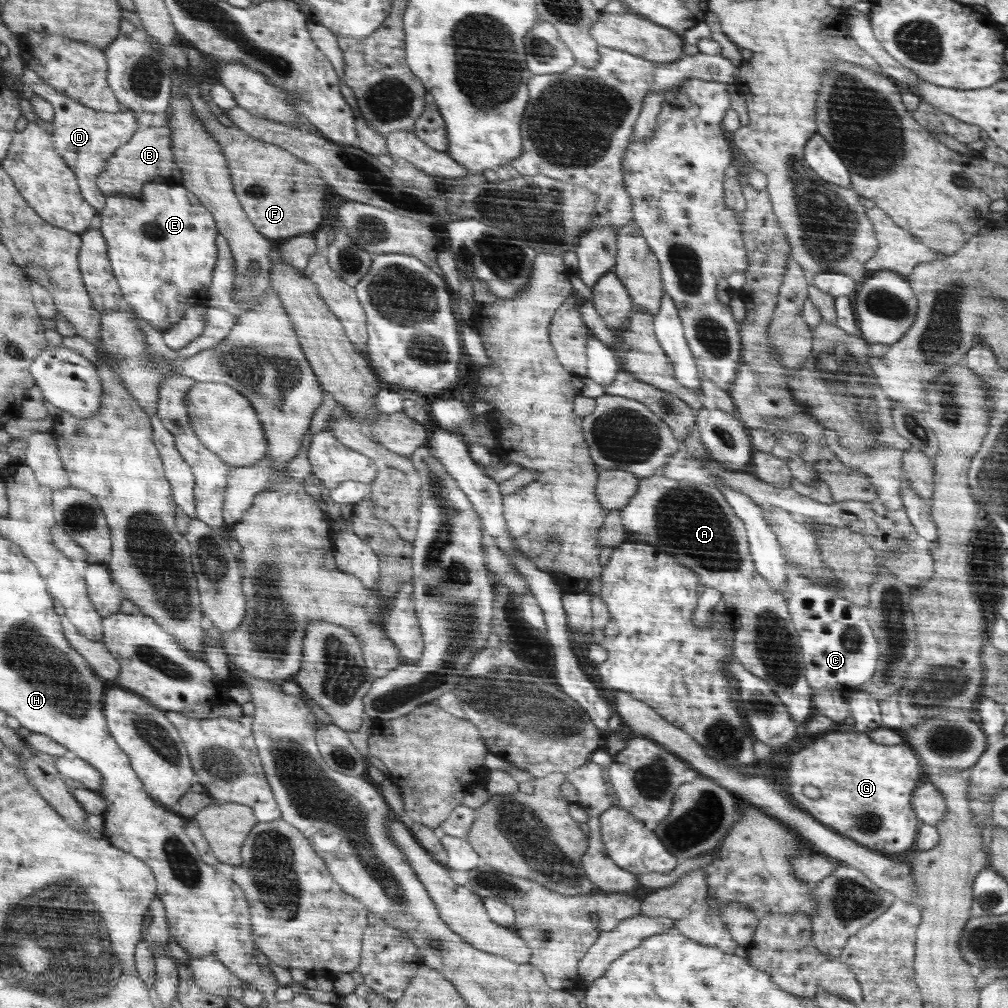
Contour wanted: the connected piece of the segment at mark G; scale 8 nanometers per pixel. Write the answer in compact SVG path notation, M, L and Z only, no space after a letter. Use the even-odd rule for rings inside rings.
M830 732L794 753L789 764L788 797L833 831L857 841L858 844L874 848L878 852L904 852L914 844L914 840L917 840L916 830L920 822L918 822L919 817L914 816L910 800L913 800L912 792L920 782L922 768L920 768L918 753L910 748L909 744L903 742L896 746L882 746L882 744L874 744L867 733ZM806 784L819 788L820 798L806 797L802 793Z

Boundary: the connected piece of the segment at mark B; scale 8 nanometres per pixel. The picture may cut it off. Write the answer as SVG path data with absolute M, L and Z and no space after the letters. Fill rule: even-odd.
M156 124L146 129L139 128L129 143L110 157L105 171L98 175L97 179L98 189L106 198L114 194L128 195L128 192L130 192L130 197L134 197L147 183L166 185L181 185L182 183L182 170L174 161L170 130L167 126Z

